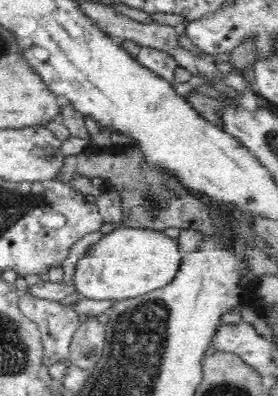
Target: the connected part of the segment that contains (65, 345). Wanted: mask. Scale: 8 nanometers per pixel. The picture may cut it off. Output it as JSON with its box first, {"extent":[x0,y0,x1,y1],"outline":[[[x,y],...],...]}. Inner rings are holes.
{"extent":[18,292,81,368],"outline":[[[29,292],[20,295],[18,305],[20,311],[40,328],[42,334],[43,366],[47,368],[53,366],[53,364],[64,364],[67,367],[72,366],[70,344],[75,331],[81,323],[81,320],[79,320],[80,314],[71,305],[64,305],[63,301],[49,300],[47,297],[35,297]]]}

